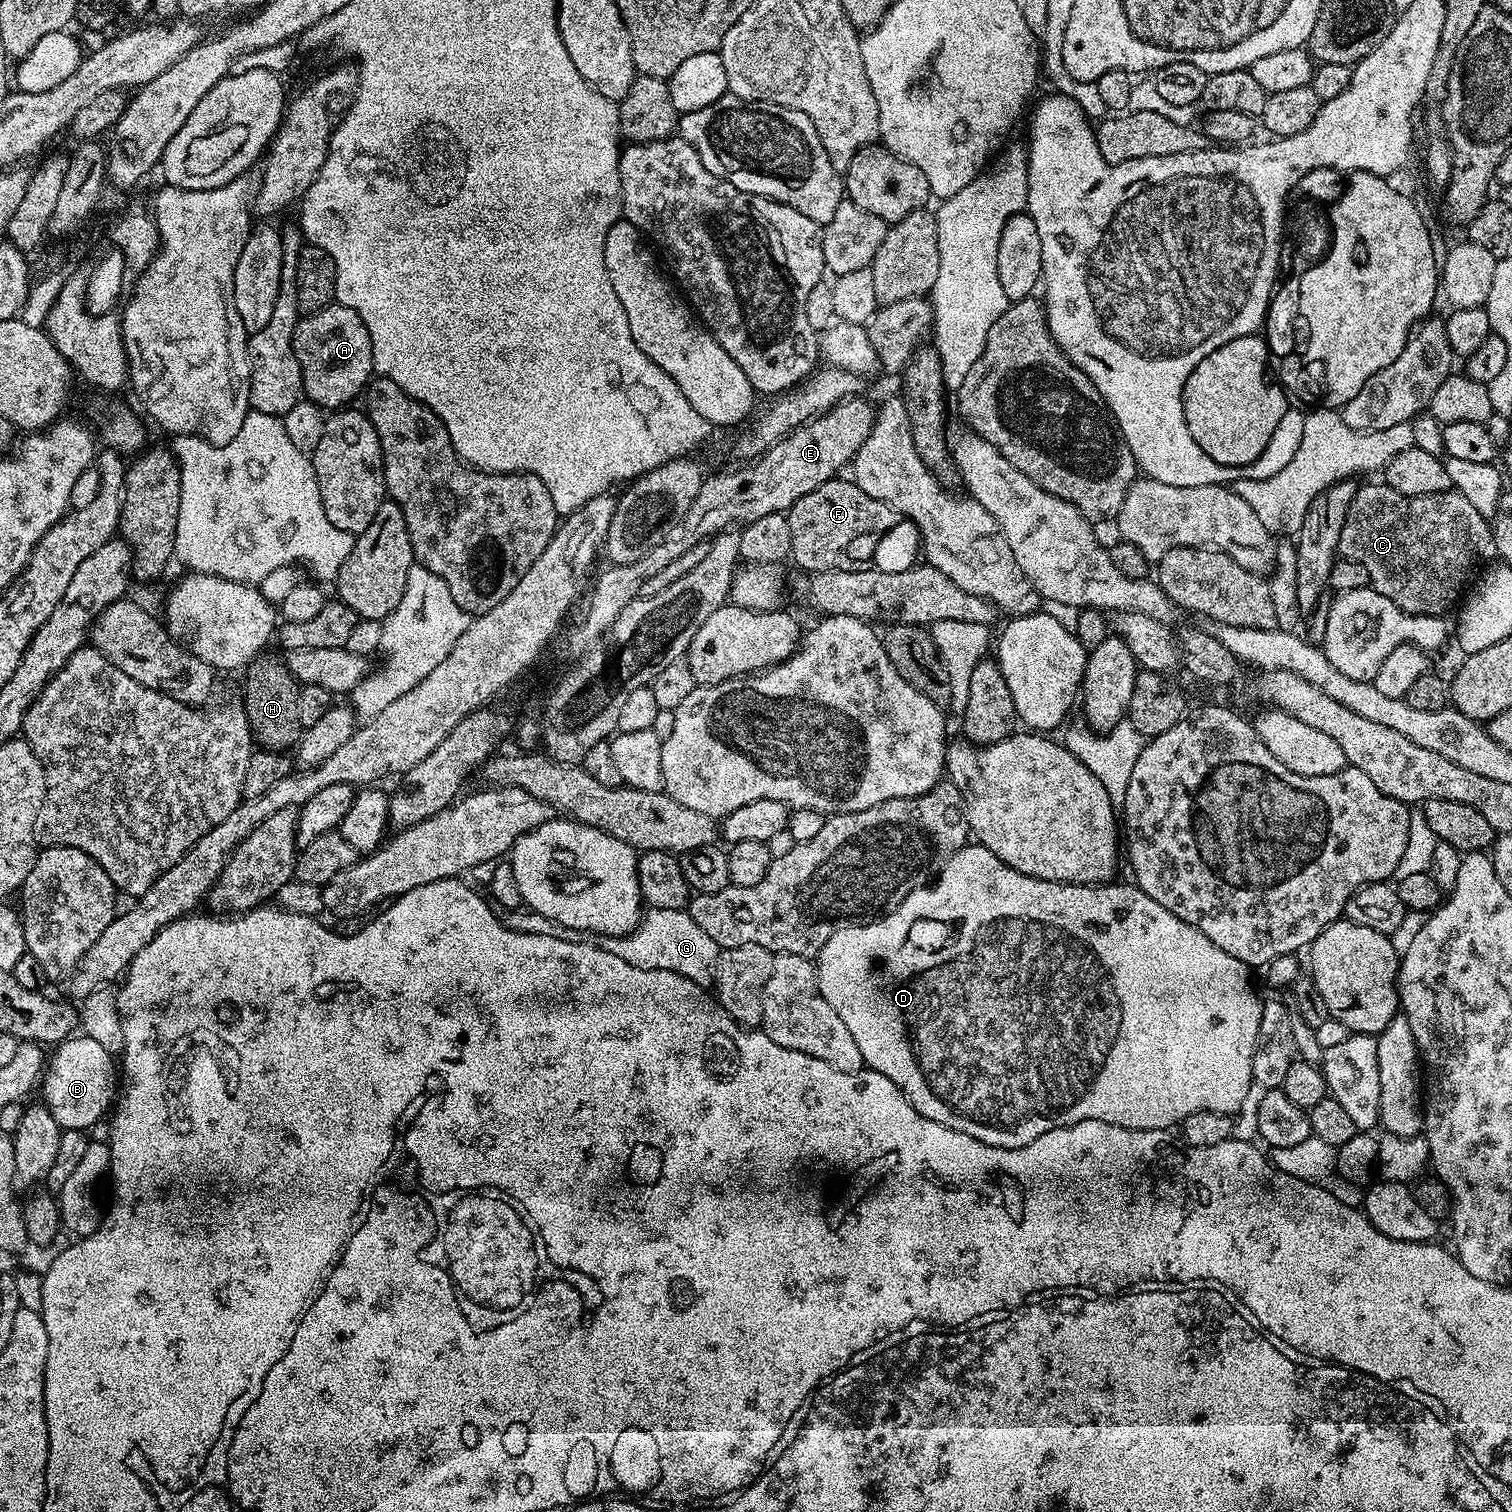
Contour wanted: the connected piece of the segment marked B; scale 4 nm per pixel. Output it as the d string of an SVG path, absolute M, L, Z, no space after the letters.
M78 1034L63 1040L55 1047L53 1052L55 1054L53 1058L51 1055L40 1082L42 1102L50 1110L51 1116L58 1122L62 1130L78 1129L83 1132L87 1131L103 1116L108 1106L111 1107L113 1057L104 1050L99 1042L92 1040L85 1034Z

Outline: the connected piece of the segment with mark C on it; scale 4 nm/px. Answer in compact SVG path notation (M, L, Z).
M1383 482L1357 487L1356 497L1348 511L1346 526L1340 539L1345 560L1358 562L1366 570L1368 583L1378 594L1390 598L1411 616L1443 617L1444 611L1461 599L1464 583L1479 556L1493 551L1492 528L1489 517L1478 514L1470 498L1455 490L1431 492L1421 496L1403 496Z

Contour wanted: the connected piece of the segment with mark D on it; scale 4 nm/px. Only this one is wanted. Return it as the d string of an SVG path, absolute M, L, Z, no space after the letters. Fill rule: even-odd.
M979 842L969 843L960 851L951 853L943 864L944 869L941 870L936 884L930 885L929 888L916 888L913 892L905 891L903 893L904 901L893 912L885 911L883 913L885 916L881 920L876 920L873 924L856 922L853 923L856 924L853 928L837 927L828 937L828 941L821 946L818 959L815 961L816 981L820 987L820 993L824 995L826 1002L830 1002L830 1006L834 1006L834 1014L838 1014L838 1018L842 1018L842 1022L846 1022L846 1030L850 1030L854 1042L858 1042L858 1050L862 1050L865 1065L871 1071L890 1078L890 1082L894 1082L894 1086L902 1089L904 1095L908 1097L908 1101L914 1106L914 1110L918 1110L918 1114L930 1118L930 1122L938 1122L942 1126L946 1126L950 1130L970 1134L970 1138L995 1148L1021 1148L1050 1130L1065 1128L1083 1120L1101 1120L1107 1124L1117 1124L1119 1128L1158 1132L1168 1130L1171 1124L1179 1125L1186 1117L1198 1110L1235 1114L1240 1109L1240 1098L1246 1094L1249 1083L1253 1081L1252 1054L1258 1036L1261 1006L1261 1001L1256 1000L1255 994L1252 993L1252 984L1248 981L1249 965L1218 950L1218 946L1214 946L1214 942L1210 942L1210 938L1206 938L1198 929L1192 928L1174 914L1170 914L1170 910L1166 910L1166 906L1158 906L1158 902L1154 902L1154 898L1147 896L1132 882L1128 882L1128 884L1105 882L1093 886L1091 884L1069 884L1059 880L1039 880L1037 876L1027 876L1014 870Z

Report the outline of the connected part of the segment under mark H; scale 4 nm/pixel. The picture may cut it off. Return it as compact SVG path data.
M260 654L256 656L246 668L248 677L244 680L244 705L242 711L248 718L248 726L254 737L255 743L265 752L283 752L295 749L300 743L302 729L298 722L298 698L301 685L295 676L288 671L283 659L275 660L272 656Z

